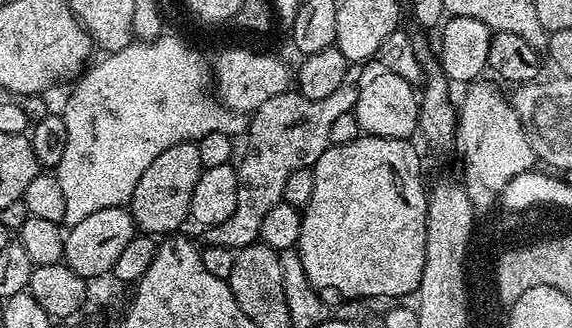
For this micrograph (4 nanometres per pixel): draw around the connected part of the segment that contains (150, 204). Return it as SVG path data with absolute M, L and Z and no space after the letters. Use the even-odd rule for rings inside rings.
M196 142L163 149L163 153L147 165L143 177L139 177L139 185L135 185L135 193L128 201L136 230L154 237L169 237L180 232L181 226L190 222L191 193L195 193L195 181L199 181L202 170Z

